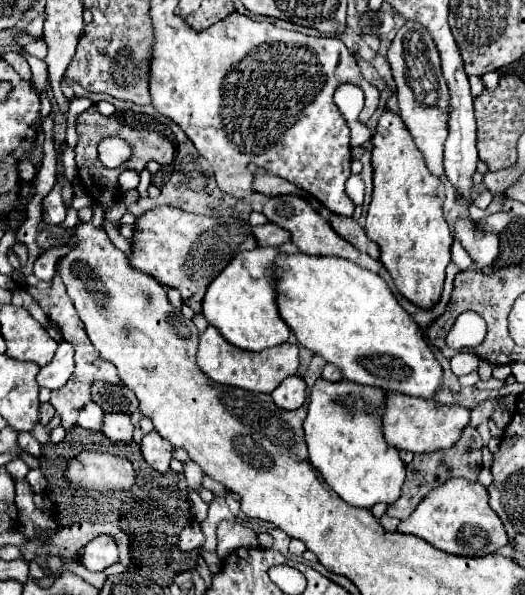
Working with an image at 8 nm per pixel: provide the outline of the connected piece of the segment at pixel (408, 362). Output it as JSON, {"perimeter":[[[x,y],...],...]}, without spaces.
{"perimeter":[[[281,255],[281,263],[277,263],[277,267],[281,281],[277,283],[277,307],[283,321],[291,327],[303,347],[321,355],[327,363],[339,367],[343,379],[349,379],[357,385],[381,387],[383,391],[397,391],[423,399],[437,395],[437,391],[443,387],[443,367],[425,343],[419,325],[399,305],[381,275],[361,269],[355,263],[339,257]]]}

